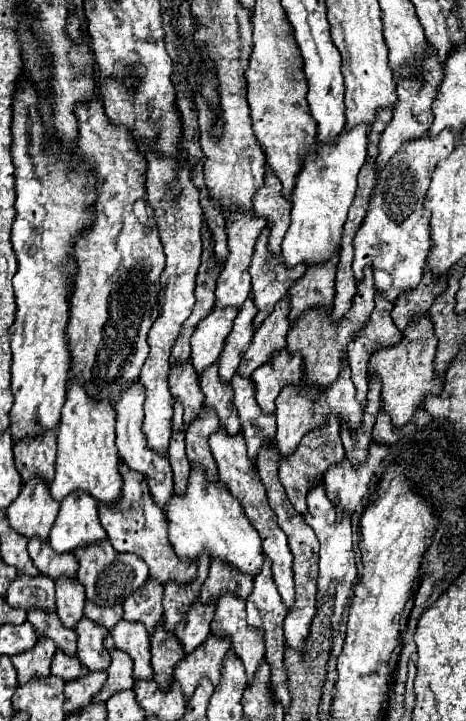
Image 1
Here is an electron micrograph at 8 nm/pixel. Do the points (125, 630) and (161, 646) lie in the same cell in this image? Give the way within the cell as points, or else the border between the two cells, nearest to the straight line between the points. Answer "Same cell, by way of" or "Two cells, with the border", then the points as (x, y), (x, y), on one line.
Two cells, with the border (150, 634), (150, 661), (153, 669), (153, 680)

